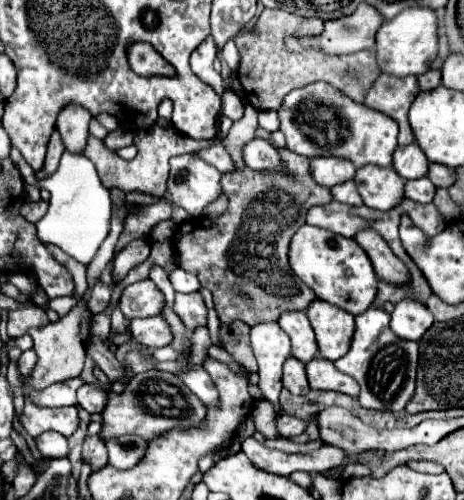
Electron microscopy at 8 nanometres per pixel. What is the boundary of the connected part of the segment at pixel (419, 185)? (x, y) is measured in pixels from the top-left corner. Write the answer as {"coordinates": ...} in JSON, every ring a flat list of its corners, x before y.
{"coordinates":[[418,178,418,180,408,180,404,186,404,194,406,198,420,202,420,204,428,204,432,202,436,192,436,186,428,180,428,178]]}

